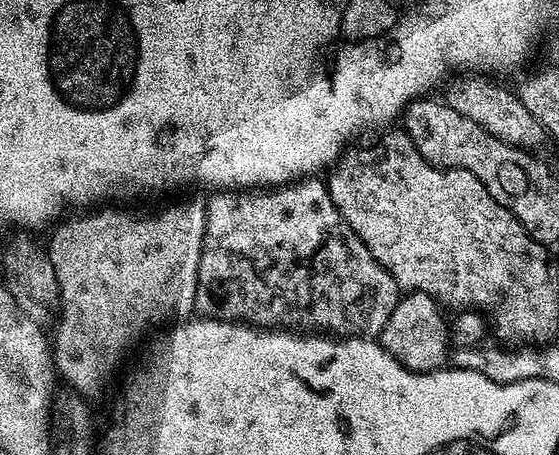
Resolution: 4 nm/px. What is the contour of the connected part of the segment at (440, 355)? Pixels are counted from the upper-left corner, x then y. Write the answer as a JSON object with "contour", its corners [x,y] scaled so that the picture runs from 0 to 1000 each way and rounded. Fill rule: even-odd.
{"contour":[[[733,640],[719,646],[707,670],[707,688],[699,688],[692,714],[685,714],[678,738],[682,760],[732,815],[773,820],[791,813],[807,771],[807,736],[800,723],[796,730],[796,701],[787,688],[785,668],[764,644]]]}

